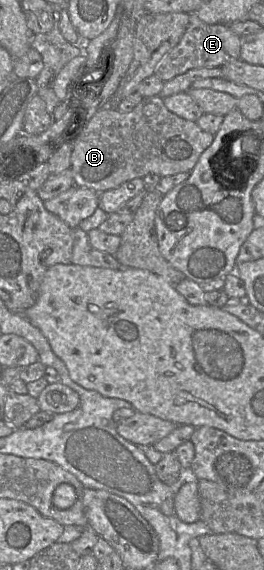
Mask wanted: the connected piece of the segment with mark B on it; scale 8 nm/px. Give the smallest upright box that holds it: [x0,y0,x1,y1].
[71,96,214,193]

